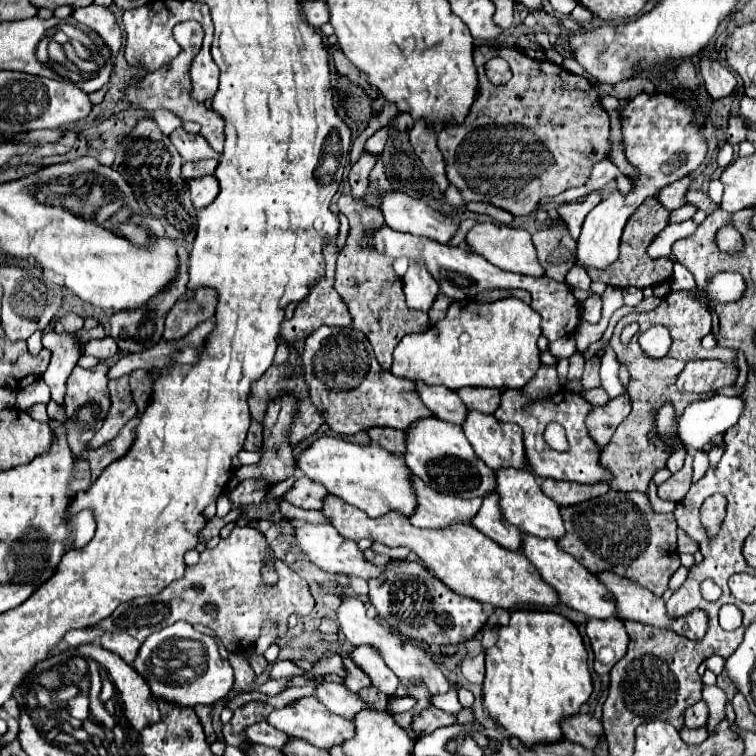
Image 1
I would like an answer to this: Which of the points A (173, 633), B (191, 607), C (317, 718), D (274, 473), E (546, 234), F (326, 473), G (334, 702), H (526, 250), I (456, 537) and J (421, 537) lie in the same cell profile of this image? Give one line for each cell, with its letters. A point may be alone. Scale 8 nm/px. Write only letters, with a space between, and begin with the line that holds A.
A
B
C
D
E
F
G
H
I J

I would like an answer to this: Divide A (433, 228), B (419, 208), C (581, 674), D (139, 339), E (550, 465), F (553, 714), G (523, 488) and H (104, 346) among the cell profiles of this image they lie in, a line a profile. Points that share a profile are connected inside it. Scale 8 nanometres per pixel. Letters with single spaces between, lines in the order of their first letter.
A B
C F
D
E
G
H

